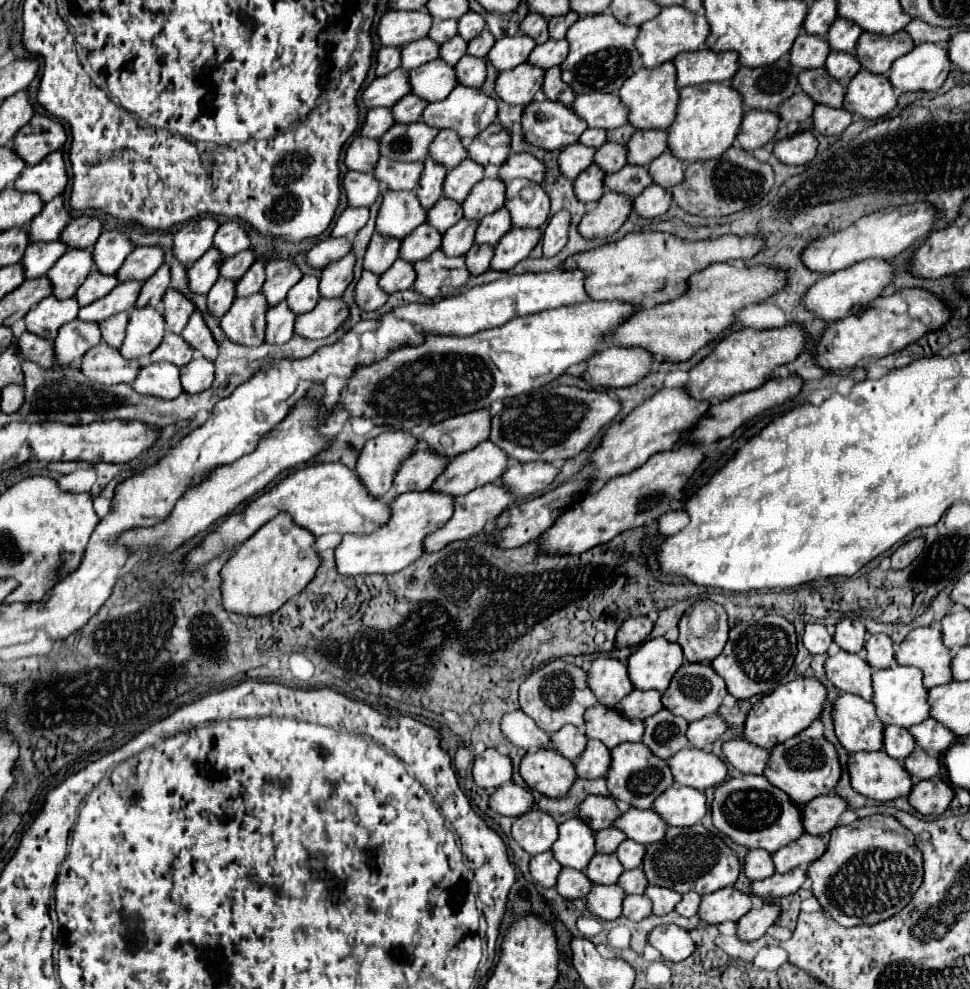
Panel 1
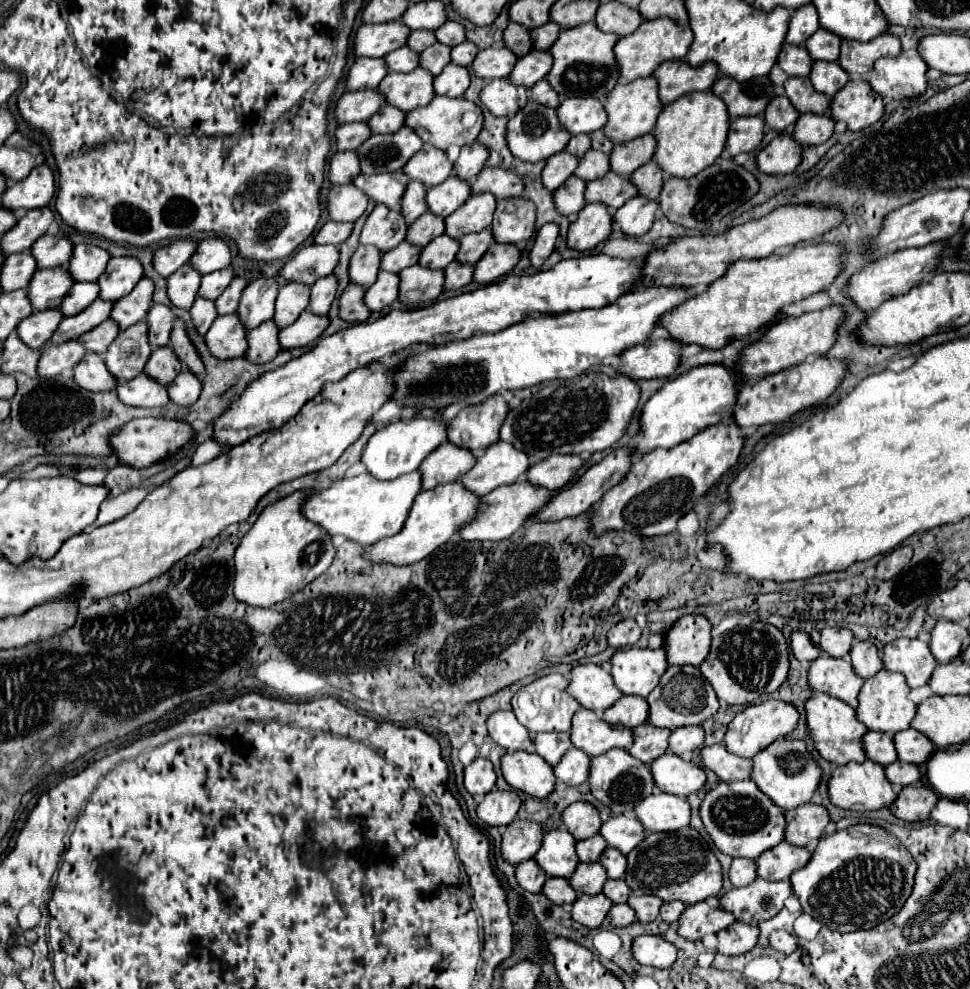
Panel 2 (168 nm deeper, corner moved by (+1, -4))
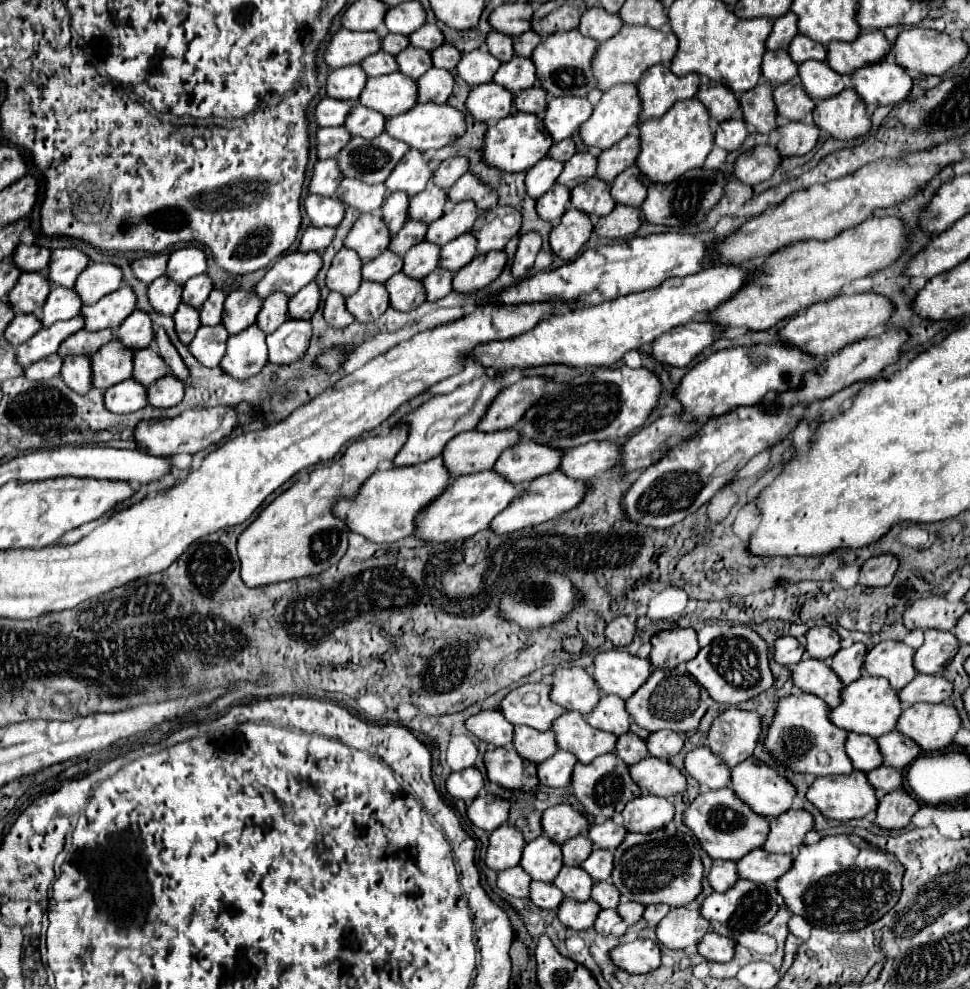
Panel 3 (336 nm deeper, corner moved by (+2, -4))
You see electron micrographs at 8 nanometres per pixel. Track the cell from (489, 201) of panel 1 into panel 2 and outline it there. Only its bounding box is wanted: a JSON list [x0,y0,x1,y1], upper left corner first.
[446,195,496,239]

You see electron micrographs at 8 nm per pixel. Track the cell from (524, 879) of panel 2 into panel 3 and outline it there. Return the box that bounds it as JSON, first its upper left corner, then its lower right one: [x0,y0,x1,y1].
[497,865,531,899]

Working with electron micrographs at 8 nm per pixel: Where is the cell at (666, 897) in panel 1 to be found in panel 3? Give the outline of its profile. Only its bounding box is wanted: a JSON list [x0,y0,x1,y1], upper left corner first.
[617,901,643,925]

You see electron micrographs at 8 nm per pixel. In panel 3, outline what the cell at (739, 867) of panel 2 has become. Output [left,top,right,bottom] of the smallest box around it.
[707,861,737,893]

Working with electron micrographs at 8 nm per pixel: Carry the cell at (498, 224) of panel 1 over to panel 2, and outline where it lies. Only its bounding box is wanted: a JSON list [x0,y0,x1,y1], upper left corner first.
[458,229,492,263]

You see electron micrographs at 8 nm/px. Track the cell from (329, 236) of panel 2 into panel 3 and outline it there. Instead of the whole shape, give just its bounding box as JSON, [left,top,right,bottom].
[297,227,335,253]

